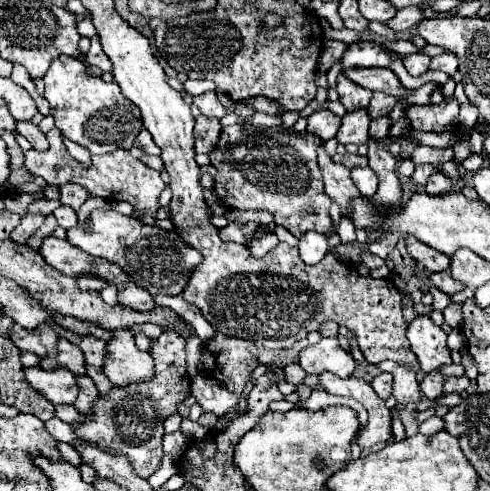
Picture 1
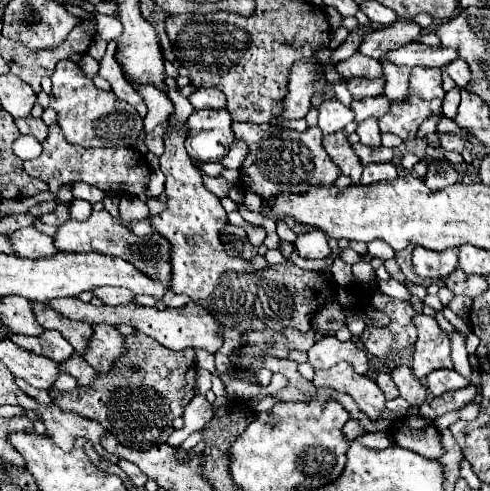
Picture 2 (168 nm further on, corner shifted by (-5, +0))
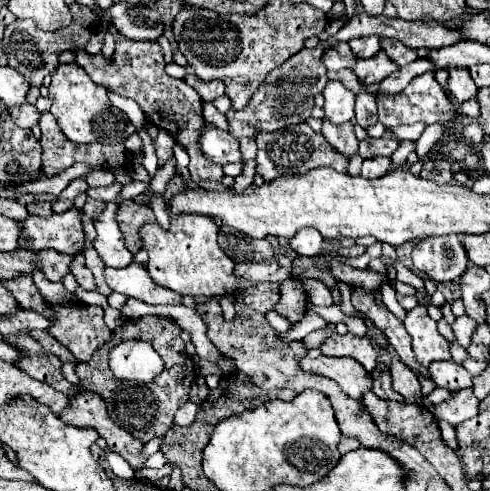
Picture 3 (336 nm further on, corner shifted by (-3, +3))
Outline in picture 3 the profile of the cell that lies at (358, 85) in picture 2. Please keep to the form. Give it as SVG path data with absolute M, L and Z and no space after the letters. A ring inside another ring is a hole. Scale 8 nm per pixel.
M380 50L376 56L372 58L364 58L358 60L354 66L354 72L358 76L358 80L364 86L372 86L384 80L384 76L390 76L392 72L396 72L396 64L386 56L384 50Z

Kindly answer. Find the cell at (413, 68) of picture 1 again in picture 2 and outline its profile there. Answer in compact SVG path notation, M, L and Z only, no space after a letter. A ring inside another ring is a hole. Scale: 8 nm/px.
M412 67L408 97L402 101L402 105L392 105L390 111L382 119L378 119L380 131L382 133L394 133L394 135L398 135L404 141L414 139L416 133L418 133L418 127L422 125L424 119L428 119L430 115L442 113L442 101L444 101L444 97L445 91L442 89L442 73L438 69Z

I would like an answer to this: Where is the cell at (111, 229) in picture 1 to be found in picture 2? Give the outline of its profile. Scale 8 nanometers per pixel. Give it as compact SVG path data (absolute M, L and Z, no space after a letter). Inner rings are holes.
M92 211L90 219L76 223L76 221L66 221L64 225L58 227L58 233L54 237L54 243L60 251L68 253L100 253L100 255L114 255L122 257L124 261L132 263L138 271L142 271L146 277L160 281L166 289L170 287L172 281L172 265L170 265L170 243L166 237L160 233L152 233L148 237L138 237L134 235L122 219L114 219L108 211Z

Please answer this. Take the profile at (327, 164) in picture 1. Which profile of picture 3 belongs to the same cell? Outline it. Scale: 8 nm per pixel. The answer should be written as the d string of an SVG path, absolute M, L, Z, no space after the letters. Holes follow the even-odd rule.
M324 120L324 128L322 128L322 136L328 140L330 146L334 146L338 152L342 152L344 156L354 156L358 154L358 138L354 136L354 126L352 122L346 124L332 124L328 120Z

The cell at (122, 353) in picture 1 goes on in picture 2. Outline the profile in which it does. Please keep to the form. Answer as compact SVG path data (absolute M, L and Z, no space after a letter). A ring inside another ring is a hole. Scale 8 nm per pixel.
M94 325L94 341L84 355L98 373L112 373L118 359L126 355L126 337L114 325Z

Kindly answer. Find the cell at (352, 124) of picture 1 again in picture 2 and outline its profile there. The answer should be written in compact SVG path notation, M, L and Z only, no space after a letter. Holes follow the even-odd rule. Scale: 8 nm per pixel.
M378 95L374 99L362 99L362 101L352 101L352 111L356 113L354 123L360 125L362 121L374 117L380 119L382 115L386 115L386 111L390 109L390 103L386 103L386 95Z

